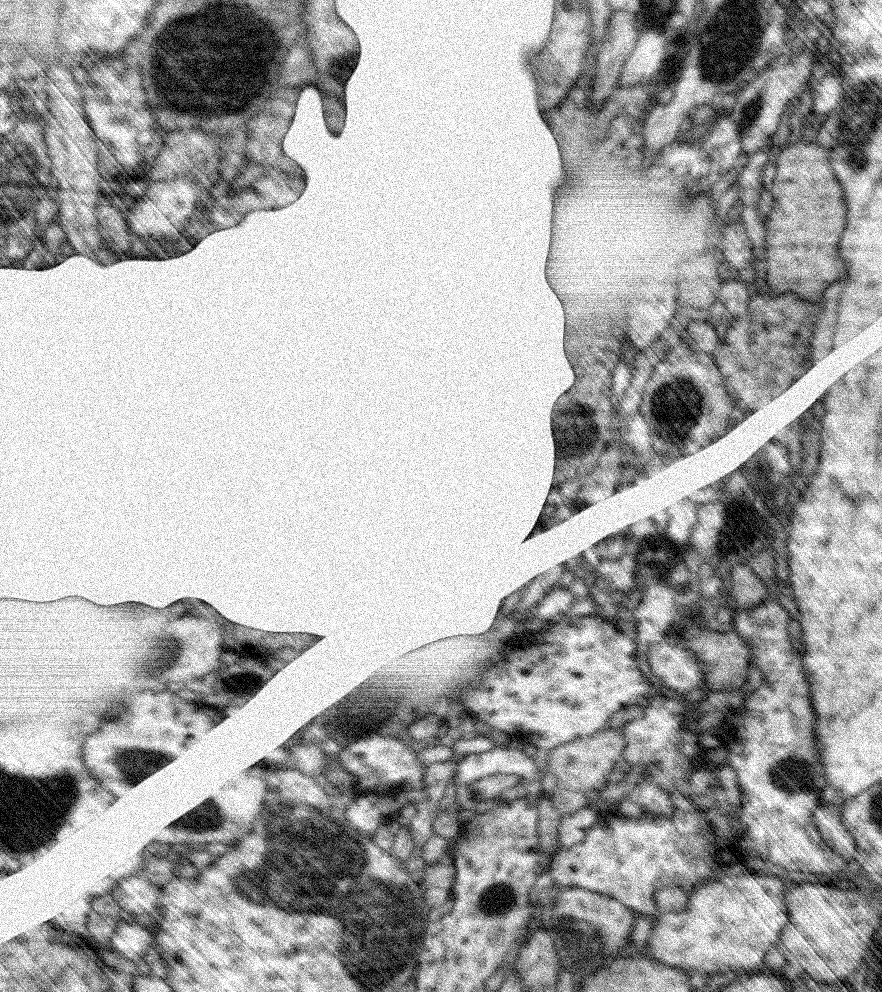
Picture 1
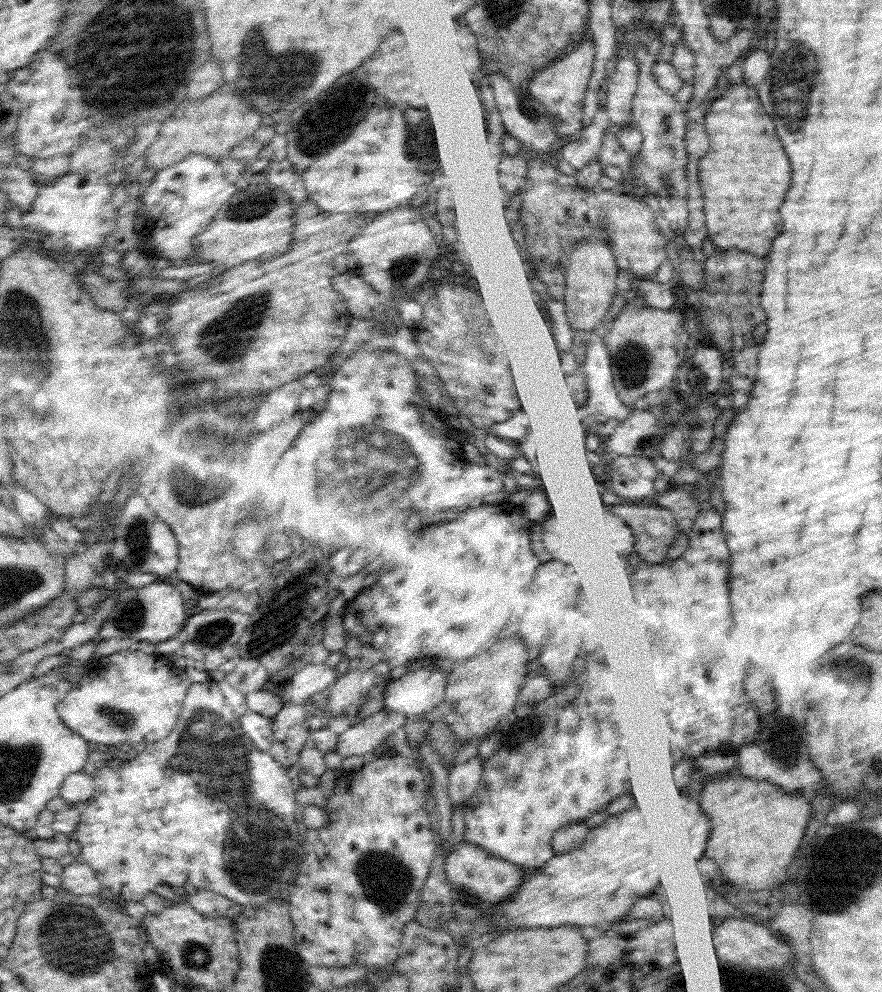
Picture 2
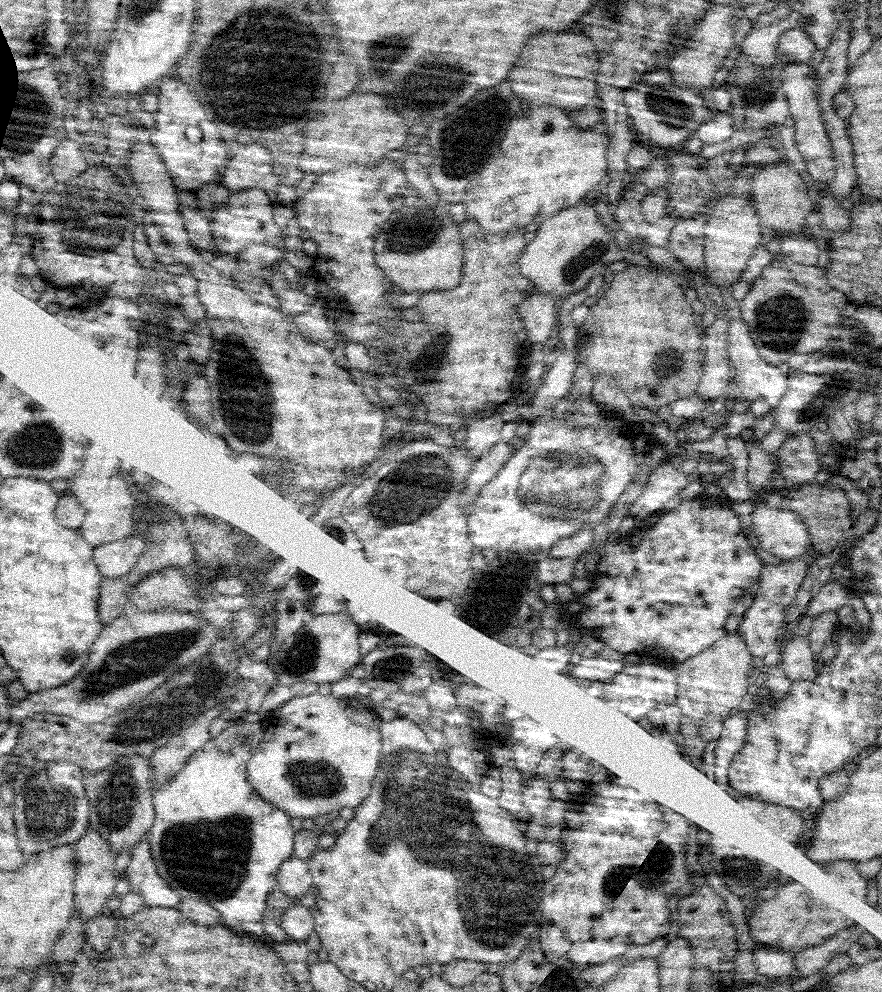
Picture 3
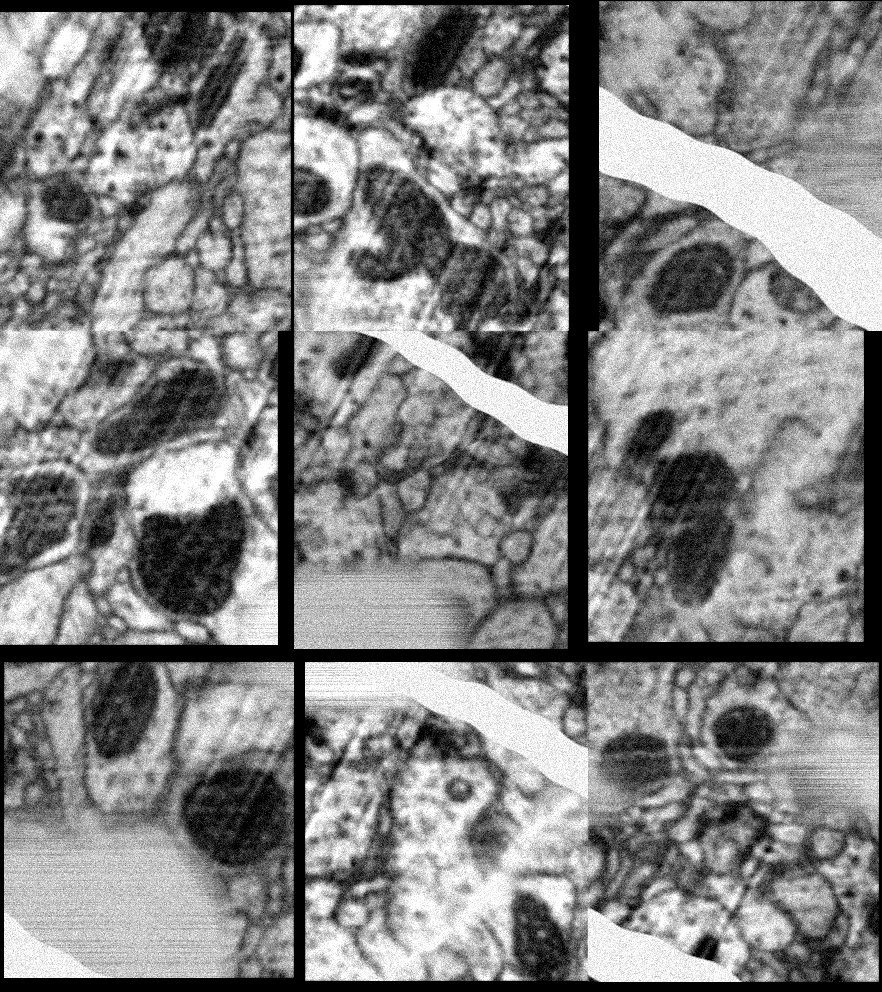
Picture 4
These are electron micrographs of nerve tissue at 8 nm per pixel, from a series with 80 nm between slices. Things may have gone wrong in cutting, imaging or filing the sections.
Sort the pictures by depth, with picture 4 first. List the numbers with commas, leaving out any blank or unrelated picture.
4, 1, 3, 2

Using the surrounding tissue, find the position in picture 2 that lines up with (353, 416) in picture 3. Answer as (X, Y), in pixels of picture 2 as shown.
(134, 378)

